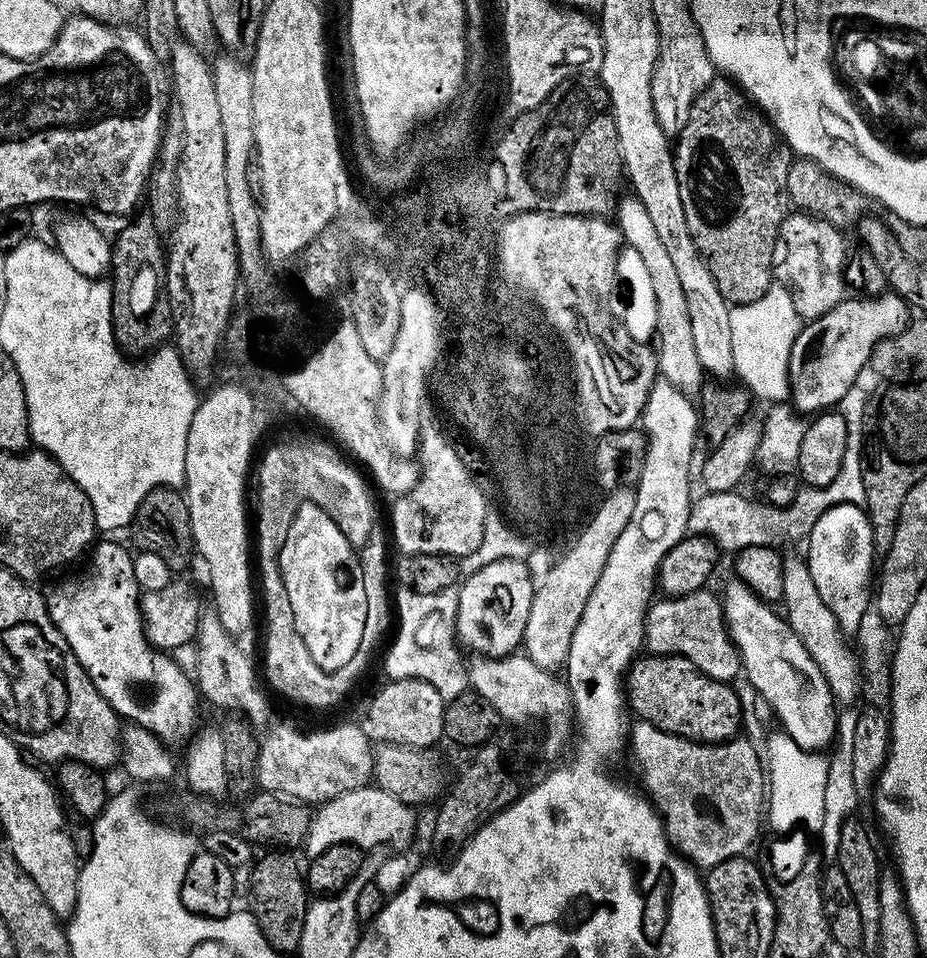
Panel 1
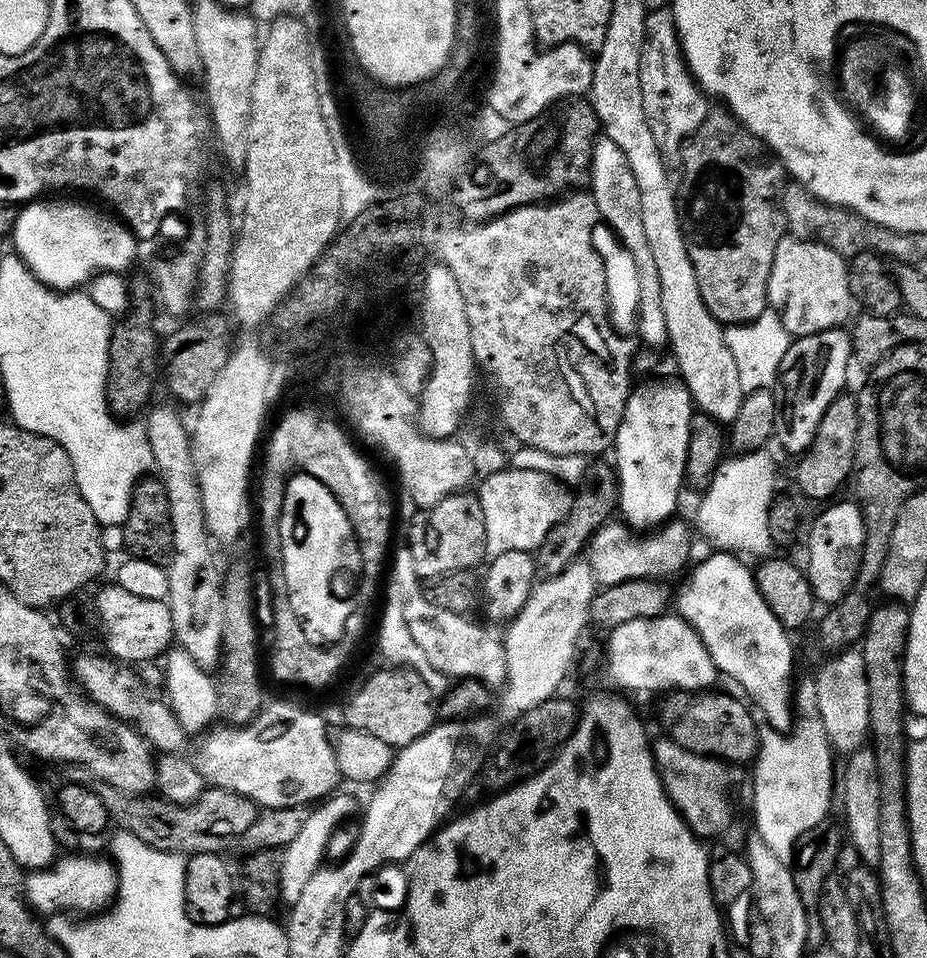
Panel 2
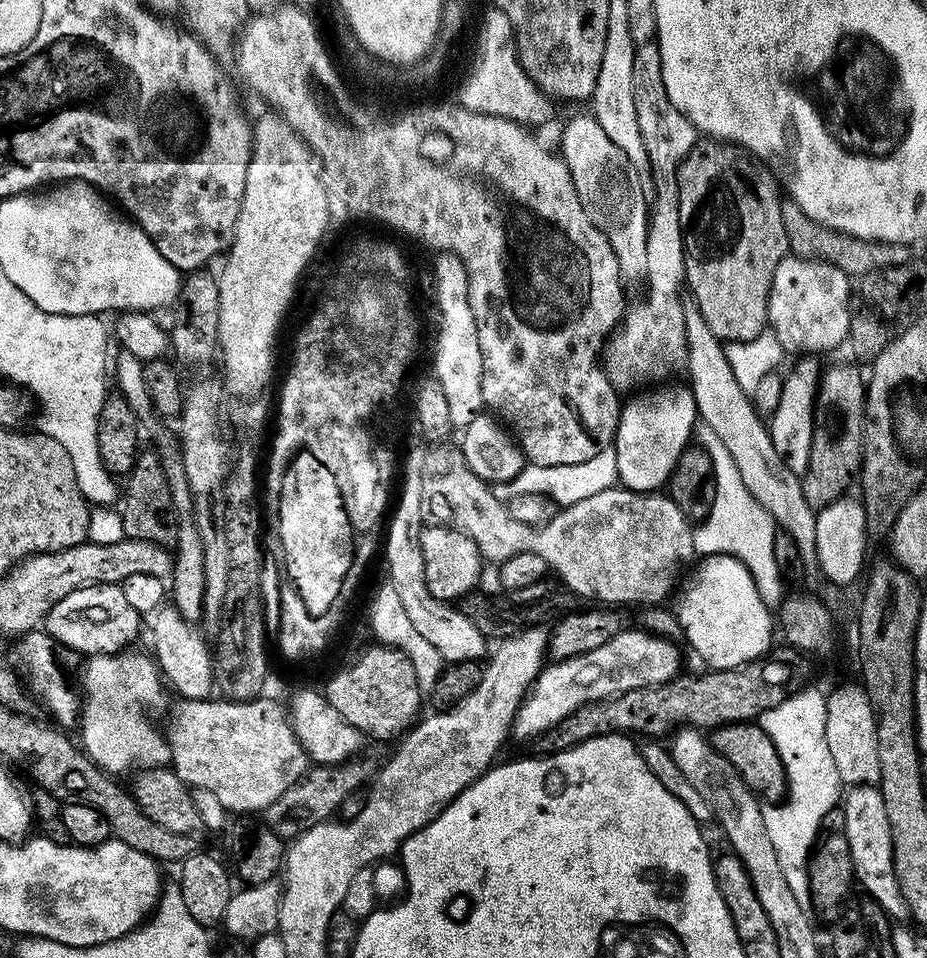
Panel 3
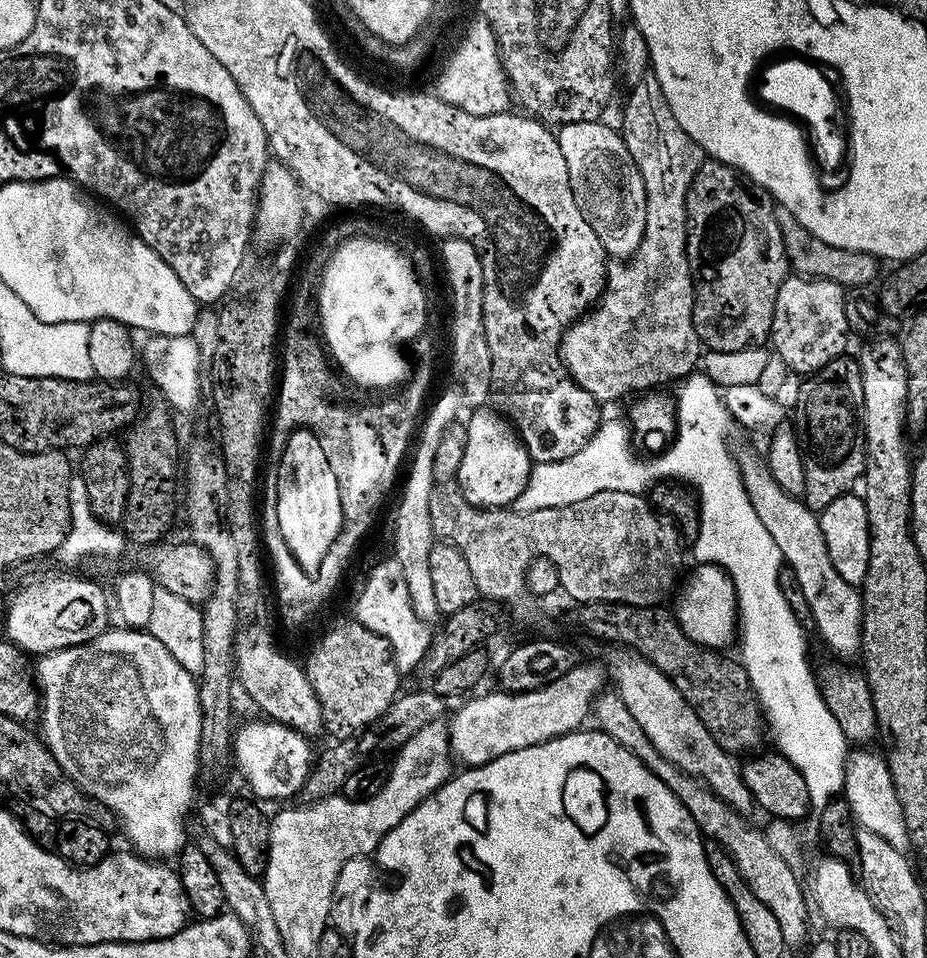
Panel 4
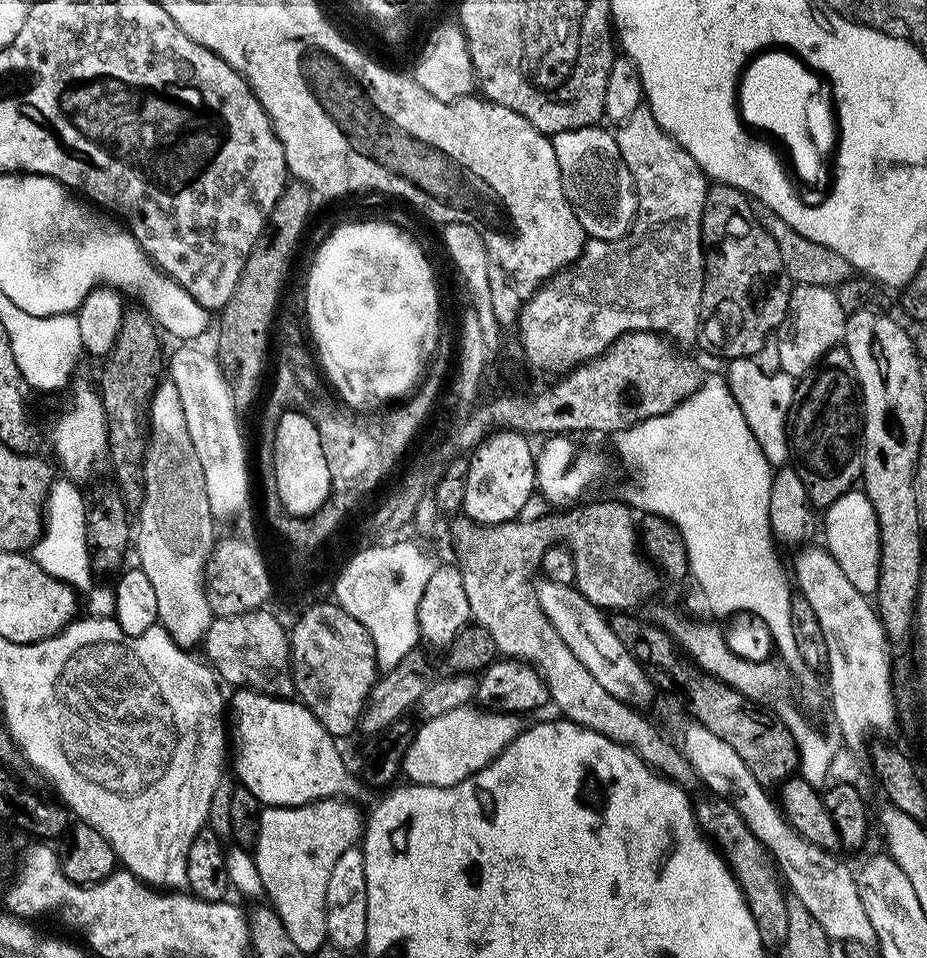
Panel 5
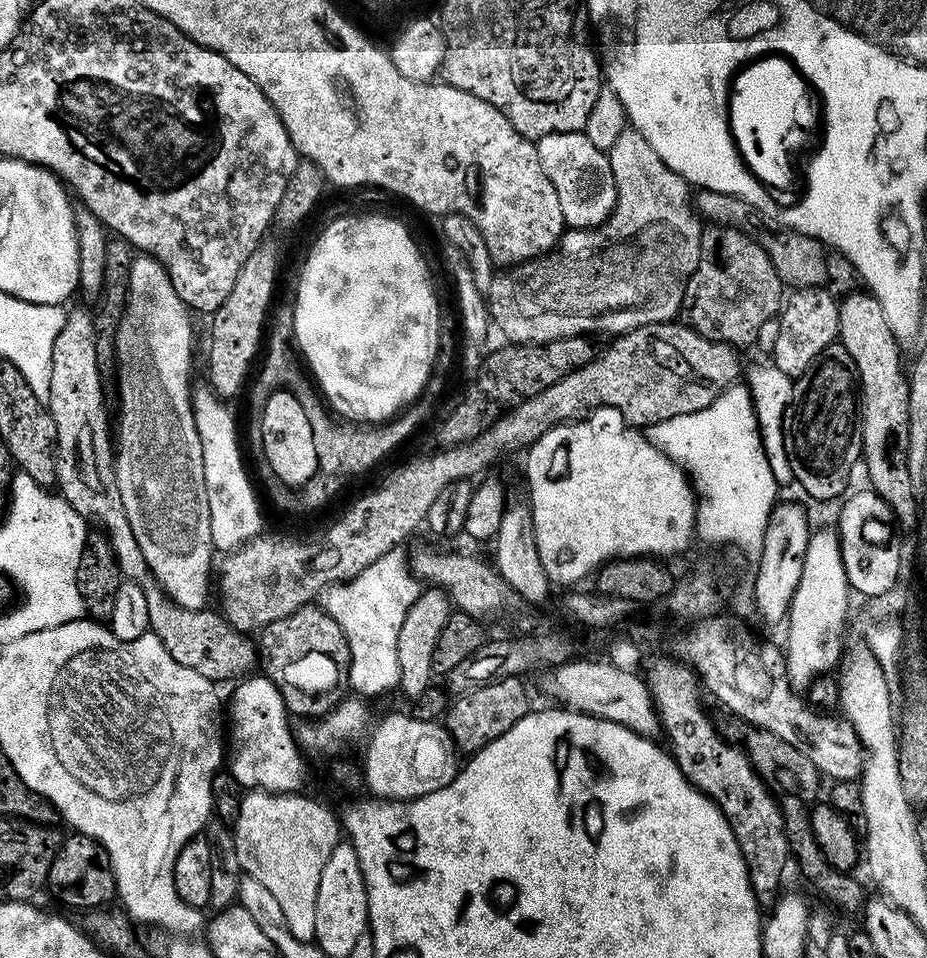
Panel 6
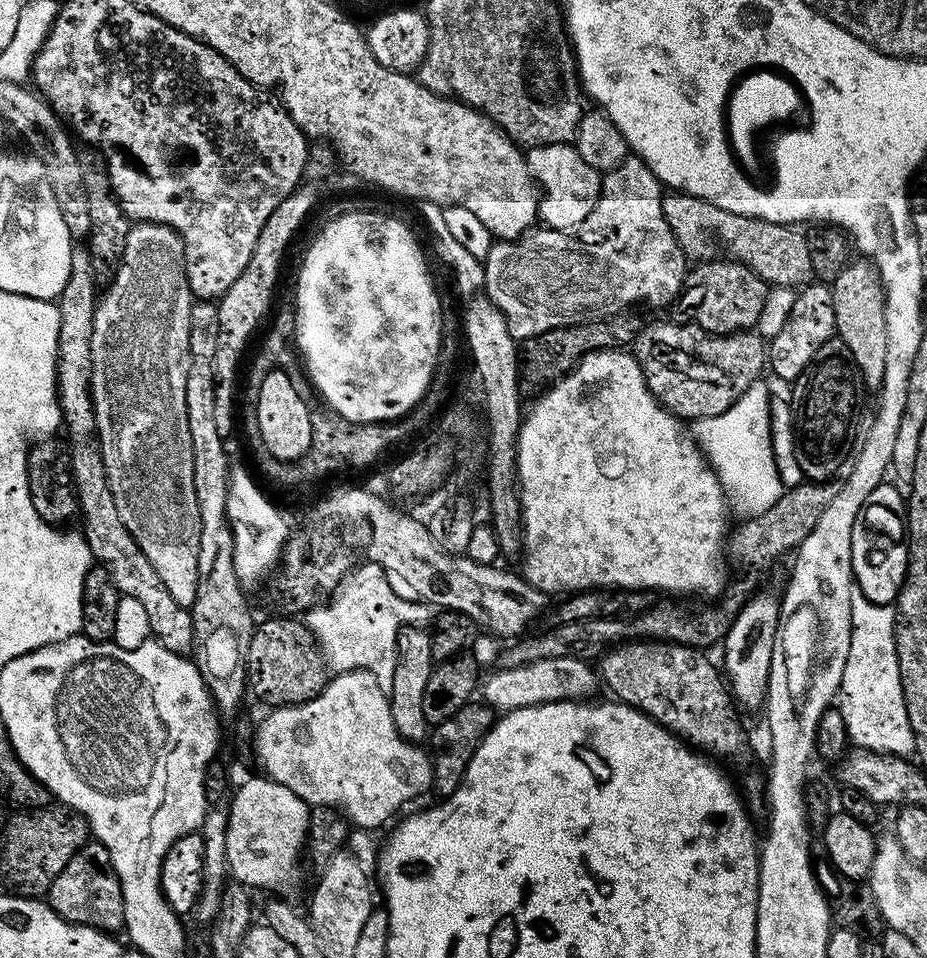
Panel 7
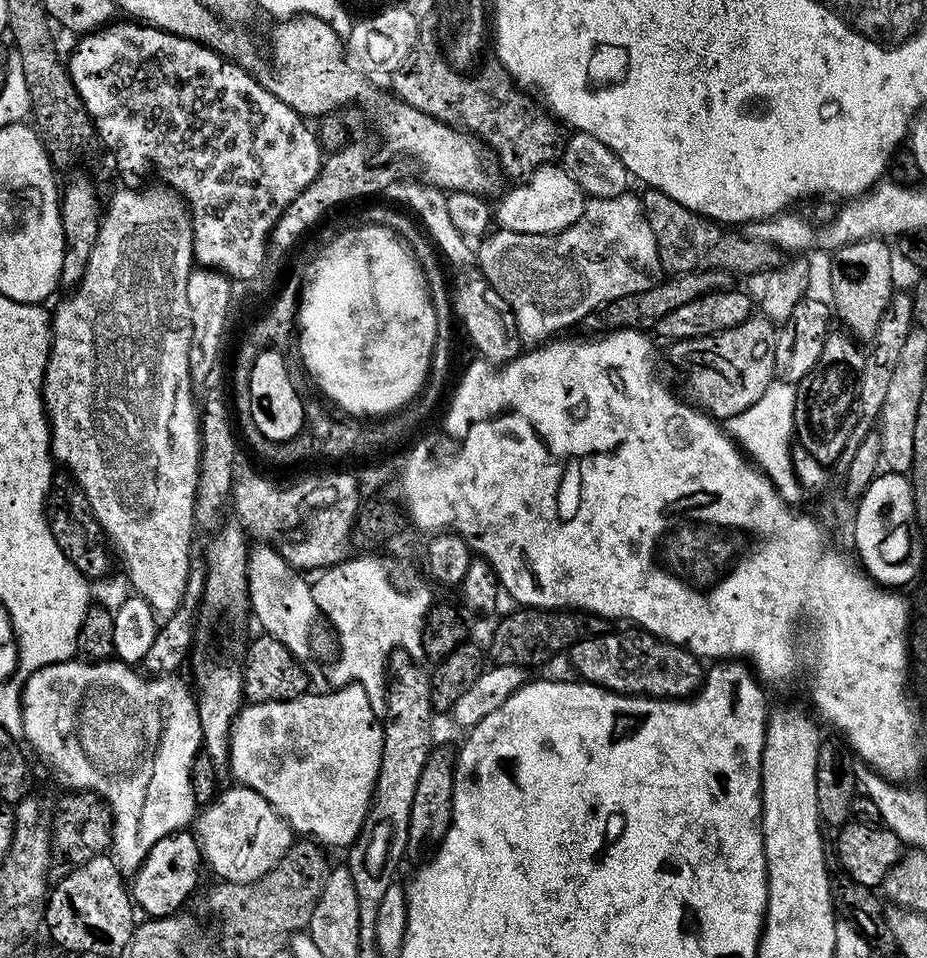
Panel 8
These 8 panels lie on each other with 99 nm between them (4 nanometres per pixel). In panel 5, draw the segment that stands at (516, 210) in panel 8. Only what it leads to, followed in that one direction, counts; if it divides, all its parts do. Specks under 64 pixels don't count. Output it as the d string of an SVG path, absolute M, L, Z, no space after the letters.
M593 126L557 132L551 142L562 174L562 190L585 233L593 240L621 240L636 222L636 183L622 158L622 150L618 150L615 135L604 126Z

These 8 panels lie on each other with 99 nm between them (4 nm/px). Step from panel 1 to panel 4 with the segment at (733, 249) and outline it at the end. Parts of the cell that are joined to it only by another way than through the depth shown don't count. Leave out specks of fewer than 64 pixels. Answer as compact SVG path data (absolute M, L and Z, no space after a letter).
M708 158L694 174L686 194L688 265L692 271L694 289L692 321L705 349L744 351L763 345L771 337L780 283L790 274L777 215L778 208L772 195L749 182L743 172L731 168L729 164Z

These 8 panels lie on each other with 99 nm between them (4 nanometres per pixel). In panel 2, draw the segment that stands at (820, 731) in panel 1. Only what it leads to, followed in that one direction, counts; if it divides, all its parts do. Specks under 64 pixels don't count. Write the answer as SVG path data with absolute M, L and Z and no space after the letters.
M716 550L713 551L713 556L708 556L704 561L701 562L700 565L697 566L696 569L693 570L692 573L689 571L687 573L688 581L685 582L684 585L680 588L680 593L675 593L674 596L674 608L676 604L675 611L699 634L702 638L702 642L706 646L706 650L710 654L712 661L716 666L717 673L729 676L730 679L733 680L736 684L741 684L744 687L743 695L747 697L749 701L758 709L760 707L759 715L763 717L765 716L768 719L768 724L772 728L777 728L775 731L780 734L787 733L789 729L793 727L794 719L792 720L792 667L796 664L796 656L792 653L792 640L790 637L789 629L786 629L782 626L782 622L778 622L778 618L774 618L774 614L770 610L770 606L766 606L766 602L762 598L762 594L758 590L758 586L756 585L756 578L751 567L747 568L746 565L743 564L741 557L739 555L733 554L728 550Z

